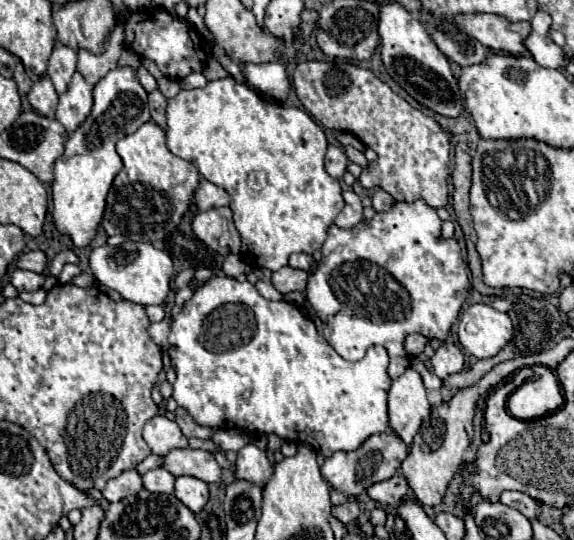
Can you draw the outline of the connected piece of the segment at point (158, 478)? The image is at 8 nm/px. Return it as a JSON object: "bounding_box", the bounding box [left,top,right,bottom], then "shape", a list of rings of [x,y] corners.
{"bounding_box":[142,467,174,493],"shape":[[[162,467],[144,473],[142,483],[144,483],[144,489],[152,493],[172,493],[174,491],[174,477]]]}

